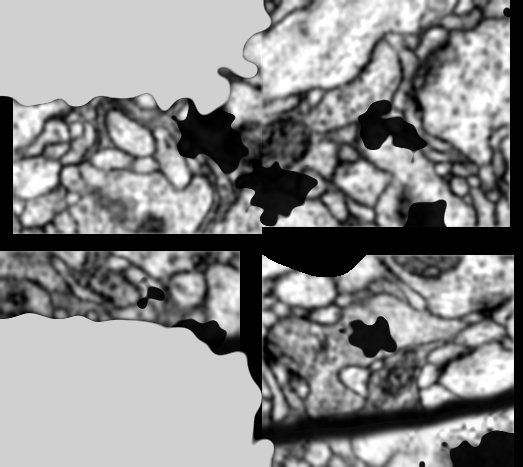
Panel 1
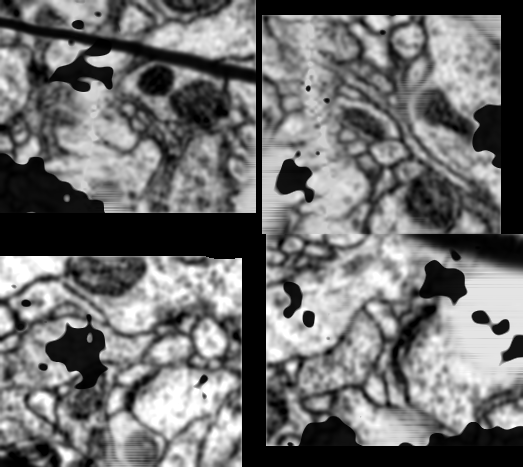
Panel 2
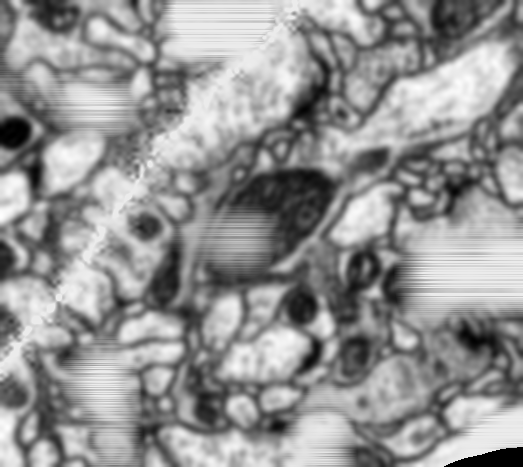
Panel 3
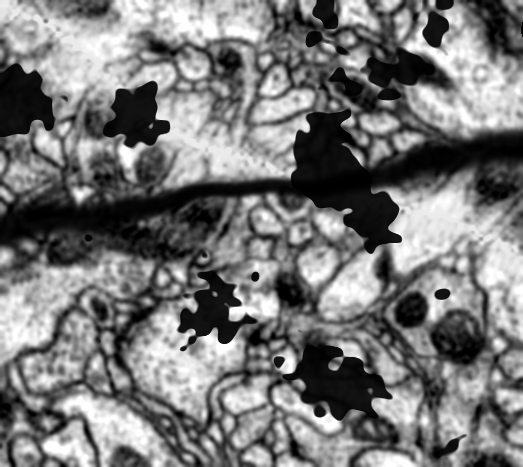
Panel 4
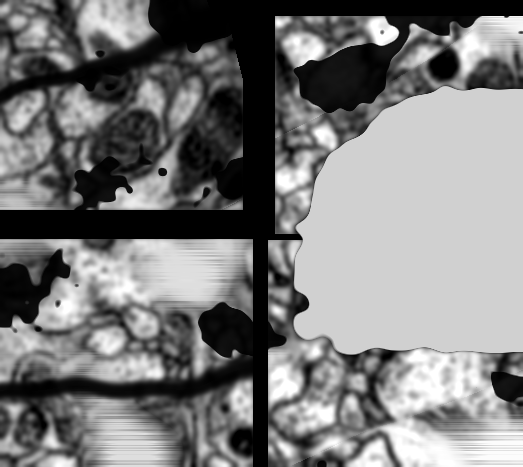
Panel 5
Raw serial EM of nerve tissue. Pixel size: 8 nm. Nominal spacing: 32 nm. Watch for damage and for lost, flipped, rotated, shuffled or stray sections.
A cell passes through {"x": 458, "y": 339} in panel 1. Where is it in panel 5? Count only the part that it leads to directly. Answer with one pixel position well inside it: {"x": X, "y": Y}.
{"x": 109, "y": 341}

